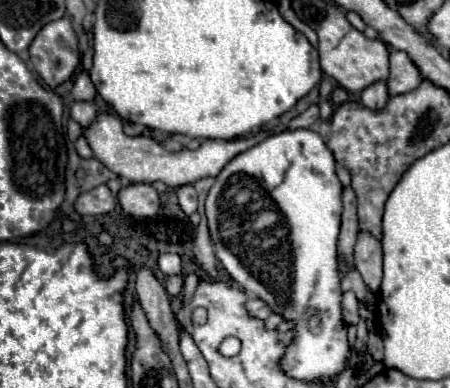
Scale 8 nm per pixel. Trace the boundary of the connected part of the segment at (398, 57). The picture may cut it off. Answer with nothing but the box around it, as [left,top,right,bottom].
[388,52,422,94]

